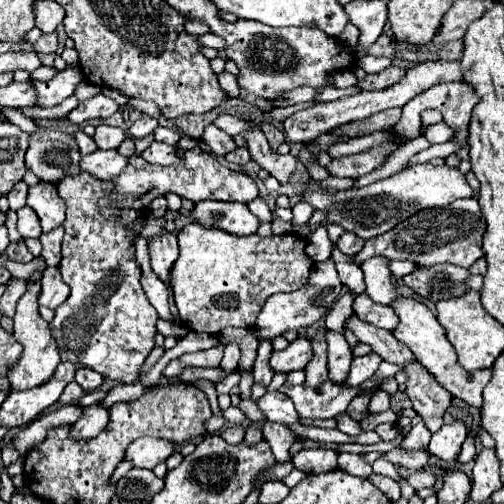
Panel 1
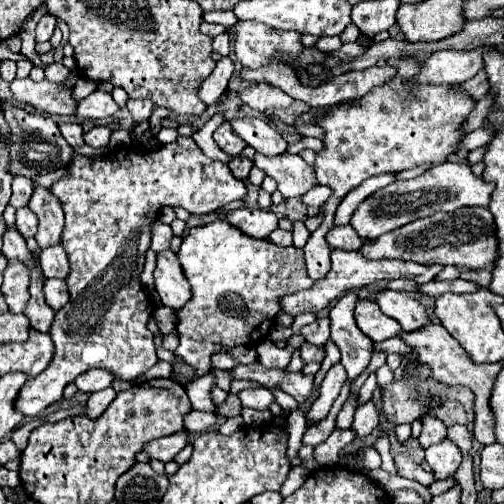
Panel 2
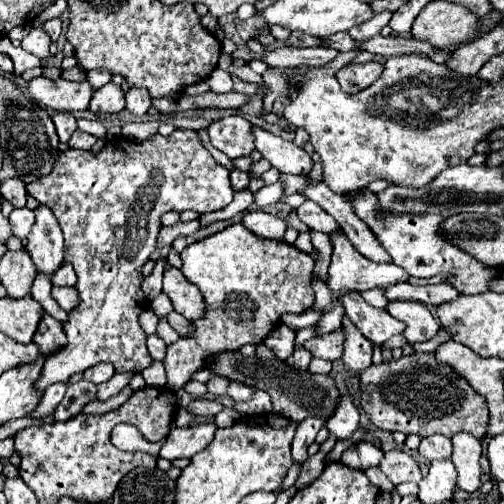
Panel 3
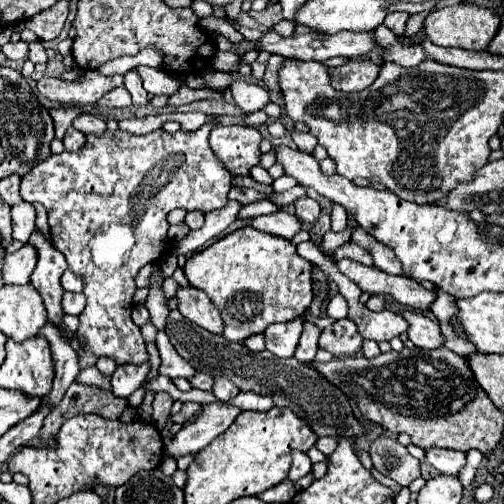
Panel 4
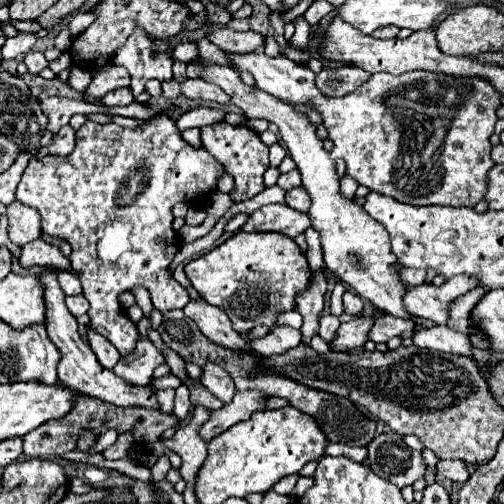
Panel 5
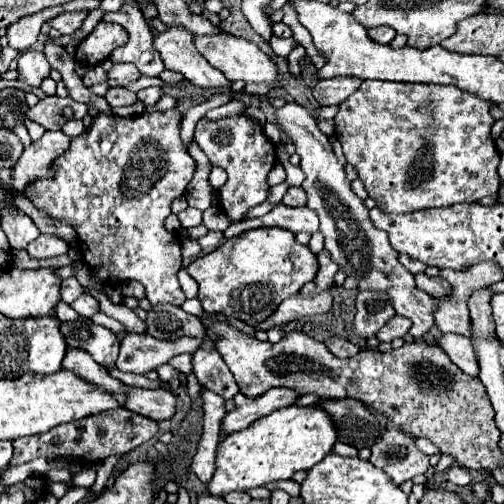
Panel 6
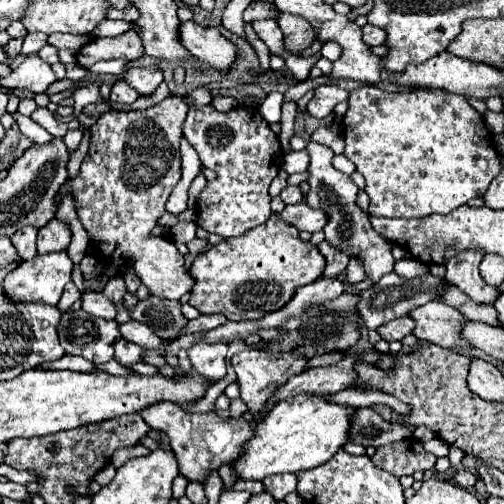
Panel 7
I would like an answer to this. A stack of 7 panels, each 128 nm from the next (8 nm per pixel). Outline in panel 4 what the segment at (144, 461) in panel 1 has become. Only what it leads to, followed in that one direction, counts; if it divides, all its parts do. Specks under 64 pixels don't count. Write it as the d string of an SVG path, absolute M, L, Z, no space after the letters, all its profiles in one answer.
M206 404L202 414L194 422L182 426L182 430L176 436L172 436L172 442L164 446L164 452L168 452L168 456L174 458L198 454L208 446L208 442L218 438L236 420L238 414L240 410L228 404Z

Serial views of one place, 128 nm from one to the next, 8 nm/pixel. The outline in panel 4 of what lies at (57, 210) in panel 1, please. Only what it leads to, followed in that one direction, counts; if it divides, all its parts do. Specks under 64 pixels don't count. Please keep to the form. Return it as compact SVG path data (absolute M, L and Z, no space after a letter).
M40 230L32 234L28 242L38 252L38 264L36 264L36 270L32 272L30 282L36 286L36 290L40 292L44 300L44 306L48 310L48 320L62 326L60 318L64 310L60 306L60 300L62 300L64 290L60 286L60 276L68 268L68 262L64 260L64 254L54 248L52 240L48 240Z

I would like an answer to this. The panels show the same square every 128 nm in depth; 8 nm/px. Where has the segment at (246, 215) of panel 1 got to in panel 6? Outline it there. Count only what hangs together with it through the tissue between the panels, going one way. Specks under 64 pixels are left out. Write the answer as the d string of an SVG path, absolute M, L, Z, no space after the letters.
M278 204L262 218L248 218L248 220L230 224L230 228L224 230L224 236L232 238L232 236L238 236L238 234L242 234L246 230L254 230L254 228L284 228L294 234L298 234L298 232L314 234L318 230L318 216L308 206L290 208L284 204Z

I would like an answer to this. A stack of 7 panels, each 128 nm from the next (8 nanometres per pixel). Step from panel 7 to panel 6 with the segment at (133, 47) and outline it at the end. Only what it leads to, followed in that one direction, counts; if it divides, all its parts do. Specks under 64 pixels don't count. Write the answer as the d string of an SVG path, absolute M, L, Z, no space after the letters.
M98 22L96 28L78 44L76 60L82 66L98 66L112 54L114 48L126 44L126 40L128 33L120 24Z

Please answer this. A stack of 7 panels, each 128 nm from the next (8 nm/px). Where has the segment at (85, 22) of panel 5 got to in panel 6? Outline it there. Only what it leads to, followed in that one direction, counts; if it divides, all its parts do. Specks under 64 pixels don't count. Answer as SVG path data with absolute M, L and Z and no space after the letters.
M124 2L116 12L106 12L103 20L128 30L128 42L114 50L114 62L132 62L142 76L160 76L164 72L164 62L152 44L154 36L142 12L132 2Z

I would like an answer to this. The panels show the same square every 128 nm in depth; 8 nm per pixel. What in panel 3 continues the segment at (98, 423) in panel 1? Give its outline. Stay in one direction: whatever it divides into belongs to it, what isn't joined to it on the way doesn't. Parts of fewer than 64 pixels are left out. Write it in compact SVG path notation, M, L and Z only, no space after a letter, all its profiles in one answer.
M114 374L108 382L104 382L104 384L98 386L98 396L96 396L96 400L102 400L102 402L104 402L104 400L120 394L120 390L122 390L126 384L130 384L130 376L132 376L132 374Z

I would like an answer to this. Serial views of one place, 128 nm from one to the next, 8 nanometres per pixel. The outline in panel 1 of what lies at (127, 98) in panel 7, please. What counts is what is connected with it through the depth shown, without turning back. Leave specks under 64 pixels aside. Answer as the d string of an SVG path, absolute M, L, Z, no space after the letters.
M98 94L86 102L80 102L78 108L74 108L70 114L68 114L68 120L74 122L74 124L84 124L88 120L96 120L96 118L110 118L120 106L104 96L104 94Z

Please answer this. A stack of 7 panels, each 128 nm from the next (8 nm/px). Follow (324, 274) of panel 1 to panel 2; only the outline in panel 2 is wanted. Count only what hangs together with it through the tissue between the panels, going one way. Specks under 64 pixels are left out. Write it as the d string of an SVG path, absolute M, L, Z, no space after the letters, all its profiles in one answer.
M332 250L330 258L332 258L332 264L330 264L328 274L322 280L316 280L312 288L280 298L280 312L286 312L290 316L298 316L298 314L306 314L306 312L318 314L332 300L340 298L348 290L368 286L376 280L394 280L394 278L412 278L418 284L426 284L426 282L434 280L434 276L444 268L439 264L426 266L418 264L418 262L404 262L404 260L366 260L360 256L360 252L346 252L346 250Z

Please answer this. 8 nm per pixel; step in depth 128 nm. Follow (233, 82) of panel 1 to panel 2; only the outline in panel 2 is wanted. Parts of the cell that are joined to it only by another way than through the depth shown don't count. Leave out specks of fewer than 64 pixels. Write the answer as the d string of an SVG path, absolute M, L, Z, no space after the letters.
M223 112L216 113L202 128L199 129L199 131L196 131L192 135L192 138L209 158L222 162L229 162L233 157L222 151L212 137L213 132L223 122Z

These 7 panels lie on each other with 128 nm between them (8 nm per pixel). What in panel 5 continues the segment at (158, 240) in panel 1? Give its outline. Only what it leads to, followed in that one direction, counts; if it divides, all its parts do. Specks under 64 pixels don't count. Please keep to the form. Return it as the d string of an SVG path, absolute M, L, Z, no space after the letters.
M202 298L198 300L190 300L184 306L184 314L196 322L196 326L200 328L200 332L204 336L208 336L212 342L222 344L226 348L240 348L240 350L248 350L246 340L242 340L238 336L238 332L232 330L232 324L226 316L224 310L210 306L208 302L204 302Z

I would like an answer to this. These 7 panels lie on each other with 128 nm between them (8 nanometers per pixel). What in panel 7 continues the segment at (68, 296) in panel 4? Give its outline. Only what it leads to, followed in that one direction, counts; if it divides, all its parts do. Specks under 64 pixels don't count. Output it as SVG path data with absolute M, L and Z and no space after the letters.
M84 292L80 302L82 302L82 310L92 316L106 318L106 320L112 320L116 316L116 308L112 300L108 300L102 292Z

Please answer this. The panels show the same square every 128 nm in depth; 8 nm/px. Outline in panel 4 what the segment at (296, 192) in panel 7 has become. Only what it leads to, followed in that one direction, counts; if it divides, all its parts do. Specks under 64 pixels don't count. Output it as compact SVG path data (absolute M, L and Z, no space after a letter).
M300 198L294 202L296 206L296 216L304 222L304 224L316 224L320 218L320 204L312 198Z

